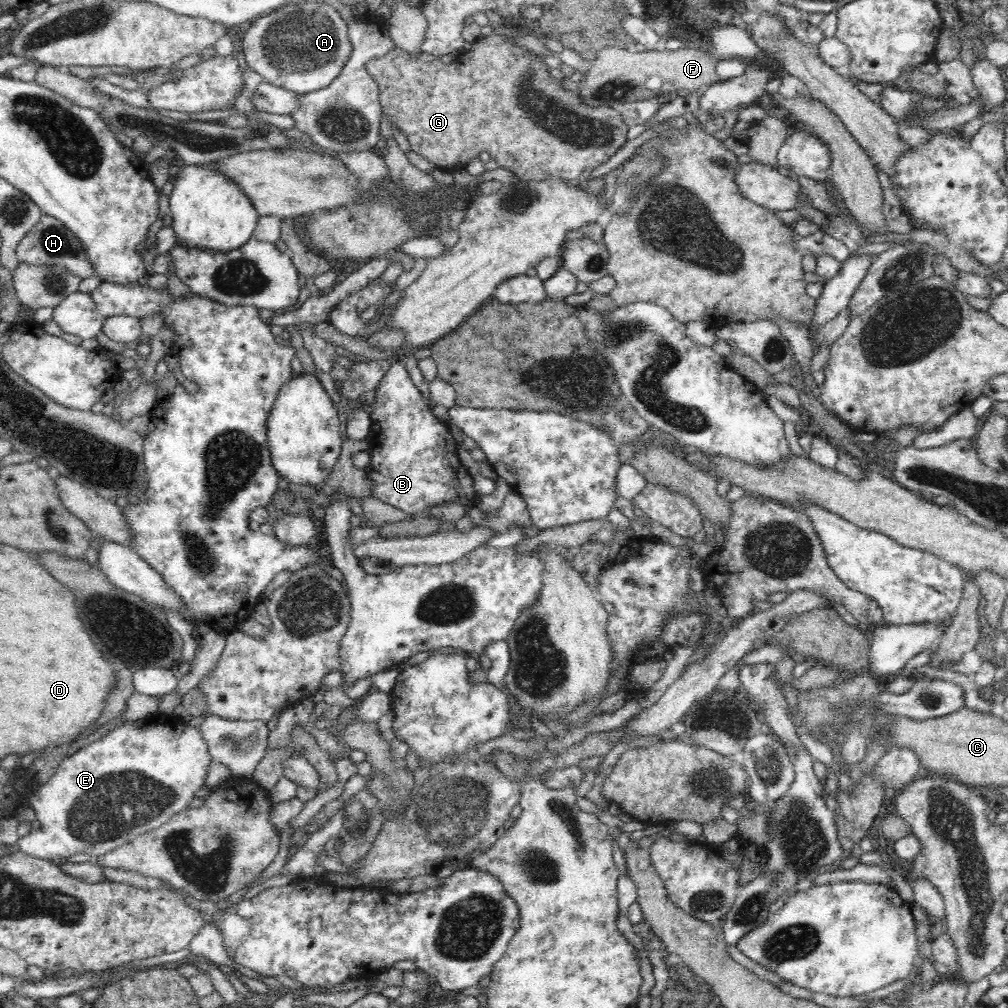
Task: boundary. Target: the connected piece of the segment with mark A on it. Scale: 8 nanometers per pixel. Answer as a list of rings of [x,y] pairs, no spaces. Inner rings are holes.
[[[306,2],[284,6],[261,16],[246,26],[239,58],[243,66],[261,75],[262,80],[296,94],[314,92],[328,86],[350,58],[345,20],[332,6]]]

